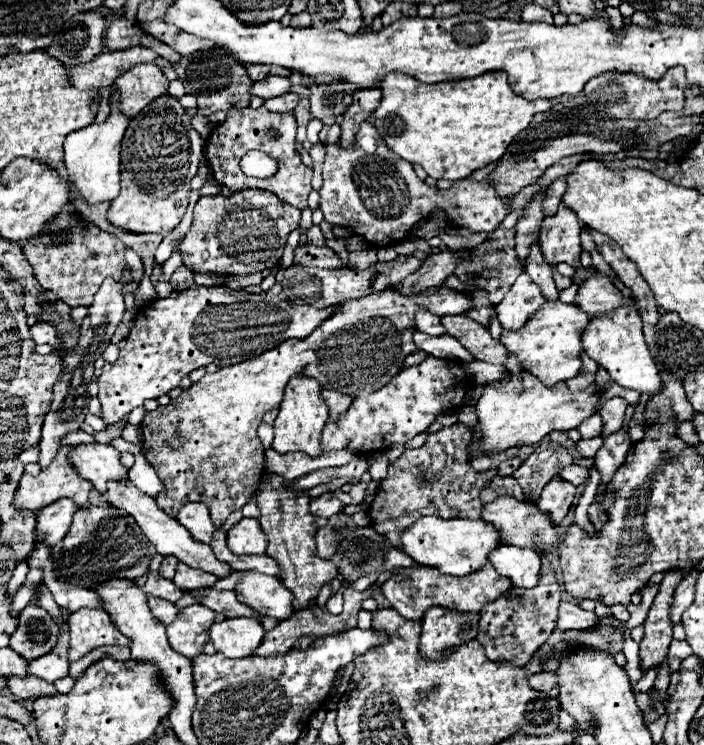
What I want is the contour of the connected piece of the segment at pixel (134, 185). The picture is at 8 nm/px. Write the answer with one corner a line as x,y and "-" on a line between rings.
160,96
132,118
122,142
120,194
112,200
108,222
134,234
170,234
188,208
190,180
204,156
206,140
190,126
190,116
176,98

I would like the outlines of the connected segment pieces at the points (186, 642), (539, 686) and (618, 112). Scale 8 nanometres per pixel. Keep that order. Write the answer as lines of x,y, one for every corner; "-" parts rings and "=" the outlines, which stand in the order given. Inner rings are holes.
192,604
178,612
176,620
166,628
170,646
186,658
202,654
204,644
210,640
208,630
214,624
216,614
202,604
=
538,672
530,676
530,688
540,692
550,692
556,686
556,674
554,672
=
670,68
666,76
658,82
646,80
638,74
622,74
622,72
606,72
602,76
592,78
586,88
584,96
590,104
598,110
614,116
614,118
634,118
634,120
648,120
658,118
666,110
682,110
684,108
684,90
688,88
684,68

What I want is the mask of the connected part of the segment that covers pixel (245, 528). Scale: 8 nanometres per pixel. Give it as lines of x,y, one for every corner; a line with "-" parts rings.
242,518
228,532
228,548
234,554
264,554
268,546
268,538
264,536
258,520

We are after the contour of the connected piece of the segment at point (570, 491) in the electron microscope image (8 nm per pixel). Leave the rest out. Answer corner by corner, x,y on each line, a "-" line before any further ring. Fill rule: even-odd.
554,476
544,486
540,500
538,500
538,508
542,512
548,512
552,524
560,524
564,520
564,516
568,514
572,502
574,502
574,496
576,496
576,486

